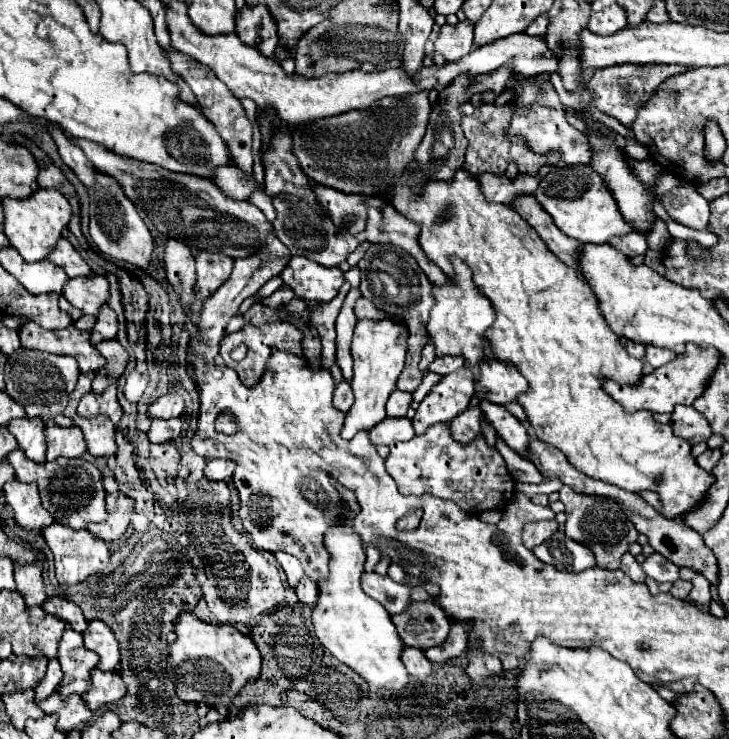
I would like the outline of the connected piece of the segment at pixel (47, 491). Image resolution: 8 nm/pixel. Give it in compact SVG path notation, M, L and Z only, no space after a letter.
M14 449L14 453L10 453L10 457L6 457L6 459L14 467L18 481L38 485L42 505L48 513L52 513L54 521L68 525L72 529L86 529L88 523L104 521L108 517L106 507L104 507L106 491L102 485L102 475L94 463L90 463L86 459L62 459L60 463L54 461L52 463L54 467L50 467L50 463L34 465L34 461L30 461L22 453L22 449Z

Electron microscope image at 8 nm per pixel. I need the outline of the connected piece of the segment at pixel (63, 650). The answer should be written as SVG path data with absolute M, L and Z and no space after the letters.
M72 627L64 629L62 641L58 643L58 661L64 671L64 679L58 689L62 699L72 693L84 695L90 687L90 671L98 665L98 655L84 647L82 635Z

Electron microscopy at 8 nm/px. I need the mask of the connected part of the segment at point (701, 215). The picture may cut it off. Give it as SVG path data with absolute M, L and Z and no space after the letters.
M680 183L672 191L662 195L662 205L672 221L692 227L706 229L710 207L708 201L698 193L698 189L690 183Z

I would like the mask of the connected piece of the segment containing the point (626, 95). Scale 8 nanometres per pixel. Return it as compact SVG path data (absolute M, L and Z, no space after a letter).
M624 63L624 65L616 65L616 67L606 67L606 69L598 69L594 73L594 77L590 79L590 93L594 97L594 105L600 111L616 117L622 125L630 127L636 117L636 111L640 109L640 105L644 101L648 101L652 97L656 87L662 81L666 81L678 73L684 73L684 71L686 69L678 69L678 65L630 65L630 63Z

